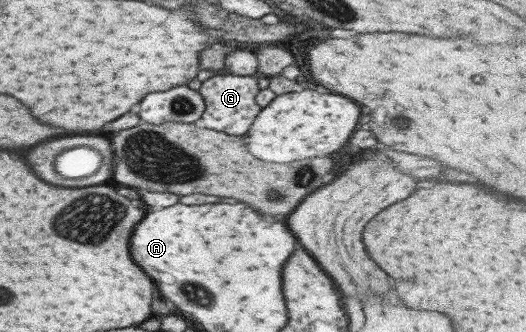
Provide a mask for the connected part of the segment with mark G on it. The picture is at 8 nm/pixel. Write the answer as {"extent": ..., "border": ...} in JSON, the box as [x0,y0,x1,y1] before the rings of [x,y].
{"extent":[193,73,259,136],"border":[[[231,73],[214,75],[200,84],[198,94],[202,97],[204,110],[193,124],[208,130],[223,132],[230,136],[240,136],[248,130],[250,122],[258,114],[258,106],[254,104],[255,96],[259,91],[257,76],[238,76]]]}

